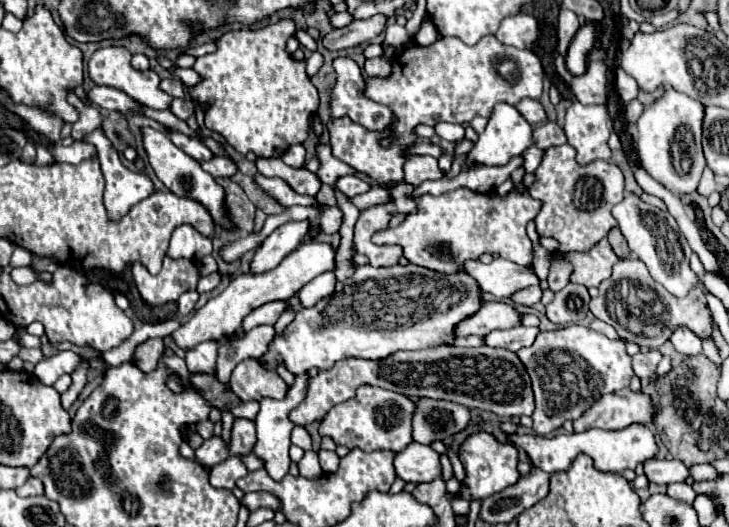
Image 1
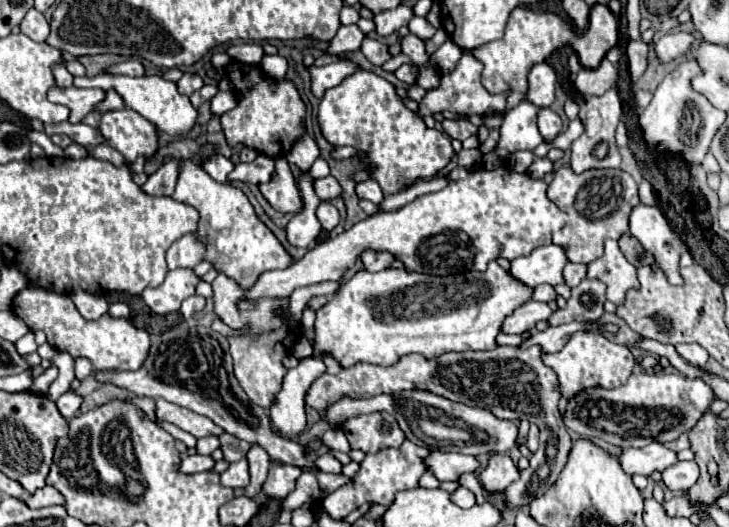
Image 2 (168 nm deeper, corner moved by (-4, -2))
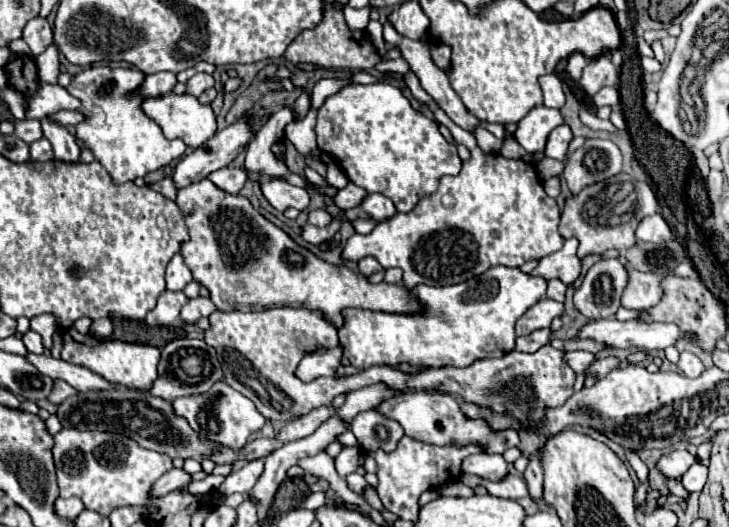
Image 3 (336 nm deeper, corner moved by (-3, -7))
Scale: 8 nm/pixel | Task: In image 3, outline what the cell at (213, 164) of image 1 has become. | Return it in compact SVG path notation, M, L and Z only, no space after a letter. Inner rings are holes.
M270 178L268 182L260 182L260 188L262 188L264 198L280 212L284 212L286 208L304 210L310 202L308 192L304 188L292 186L280 178Z

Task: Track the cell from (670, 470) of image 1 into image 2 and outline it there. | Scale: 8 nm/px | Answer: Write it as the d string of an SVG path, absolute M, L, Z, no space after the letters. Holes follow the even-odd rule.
M681 461L663 471L663 483L671 491L687 491L699 479L699 467L695 461Z

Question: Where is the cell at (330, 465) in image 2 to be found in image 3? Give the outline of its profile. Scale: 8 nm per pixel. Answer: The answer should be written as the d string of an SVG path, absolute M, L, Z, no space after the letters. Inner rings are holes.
M352 472L352 474L348 474L346 476L346 484L348 484L348 488L350 490L354 490L354 492L362 492L362 488L366 486L366 480L364 480L364 476L362 474L356 474L356 472Z

